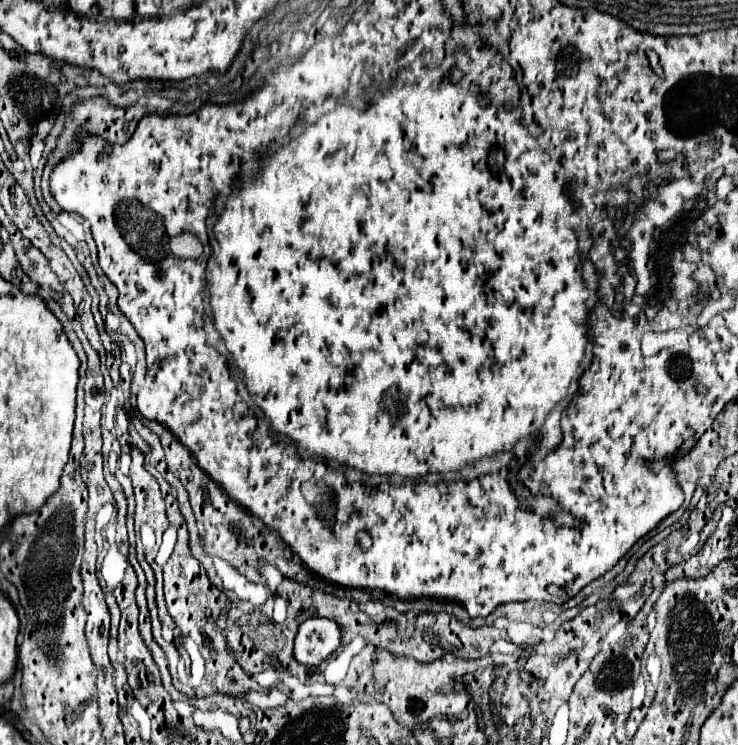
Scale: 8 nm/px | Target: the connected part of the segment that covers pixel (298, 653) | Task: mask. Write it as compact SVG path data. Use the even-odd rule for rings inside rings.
M310 618L304 620L296 634L294 658L304 664L318 668L324 660L338 652L342 646L342 630L334 620Z

